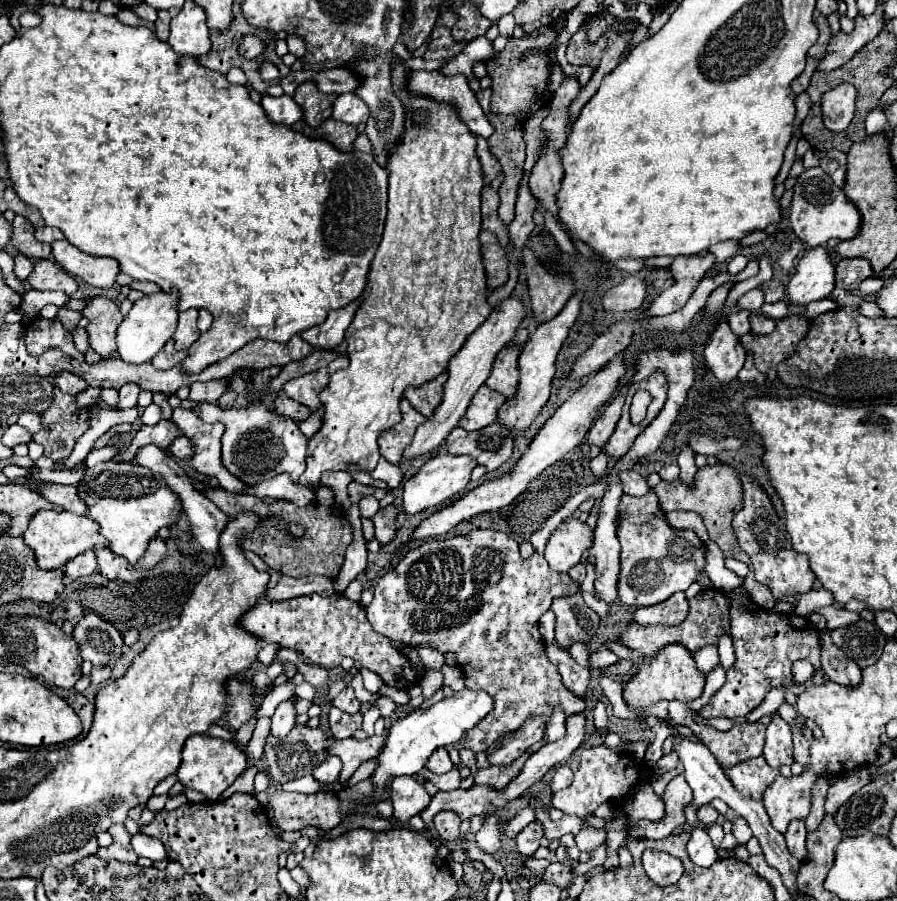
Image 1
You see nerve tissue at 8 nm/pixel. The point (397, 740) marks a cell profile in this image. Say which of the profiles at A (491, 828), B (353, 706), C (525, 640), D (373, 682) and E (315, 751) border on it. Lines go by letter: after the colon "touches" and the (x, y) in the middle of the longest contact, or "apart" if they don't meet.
A: apart
B: apart
C: touches (486, 716)
D: apart
E: apart

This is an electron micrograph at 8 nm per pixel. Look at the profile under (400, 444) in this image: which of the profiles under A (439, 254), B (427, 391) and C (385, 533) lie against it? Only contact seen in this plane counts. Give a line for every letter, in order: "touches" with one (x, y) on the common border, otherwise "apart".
A: touches (390, 428)
B: touches (415, 409)
C: apart

